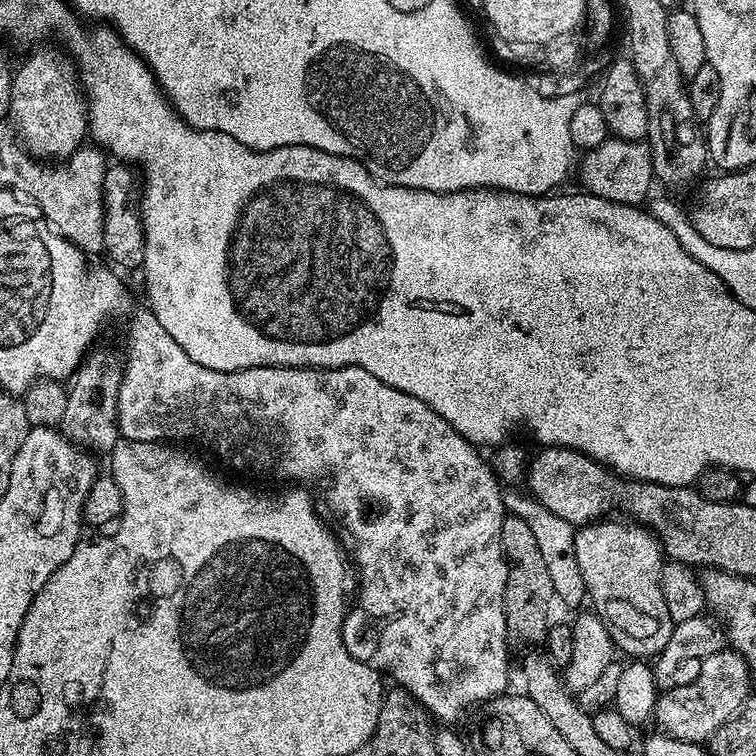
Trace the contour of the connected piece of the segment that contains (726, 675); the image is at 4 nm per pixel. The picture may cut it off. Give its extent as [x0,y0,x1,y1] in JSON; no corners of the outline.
[654,650,753,744]

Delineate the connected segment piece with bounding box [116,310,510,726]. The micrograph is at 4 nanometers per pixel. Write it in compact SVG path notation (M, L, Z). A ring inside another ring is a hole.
M143 310L132 320L132 333L128 336L128 356L126 352L126 359L124 360L124 377L122 378L122 386L118 394L118 418L116 421L120 424L120 434L126 440L154 440L157 442L175 442L180 446L188 446L184 444L193 444L196 448L205 448L208 452L213 452L218 459L224 464L233 464L234 467L240 468L245 464L252 472L269 472L272 476L277 476L280 480L288 480L284 482L291 482L296 486L312 486L308 484L317 484L318 487L324 488L318 492L318 500L322 505L324 503L323 511L330 517L332 515L331 523L338 529L338 539L346 549L347 555L350 557L351 563L354 565L354 572L360 575L360 593L357 594L356 600L354 596L354 604L360 607L360 612L349 610L344 613L344 625L342 626L341 634L345 640L346 649L350 654L359 657L361 655L360 643L363 642L364 636L360 633L360 628L364 628L368 624L368 616L372 619L372 624L376 627L376 660L374 664L381 673L393 676L395 683L399 687L404 688L417 700L424 709L427 710L437 721L441 720L441 725L452 726L456 719L463 714L467 708L472 708L475 704L479 706L487 705L488 701L496 699L498 696L503 696L509 691L508 688L508 640L510 641L510 633L506 626L506 614L504 613L504 591L506 590L506 578L508 577L508 561L504 559L504 545L500 543L502 538L502 522L506 515L504 507L504 492L502 491L502 484L497 479L496 474L493 472L489 461L483 456L480 457L477 445L471 444L466 438L462 438L462 434L458 434L458 430L454 430L454 426L450 426L450 422L446 422L446 418L442 418L438 414L434 414L434 410L430 410L430 406L426 406L426 402L422 402L418 398L414 398L410 394L406 394L402 390L394 390L394 386L386 386L386 382L382 382L382 378L374 378L374 374L370 374L370 370L362 370L361 368L243 368L237 372L219 372L218 370L210 370L206 366L198 366L198 362L194 362L190 358L190 354L186 354L186 350L182 350L182 346L178 346L178 342L174 342L174 338L170 338L170 334L166 334L166 330L162 330L162 326L158 322L158 318L150 310ZM364 498L380 498L384 500L384 508L386 508L386 516L382 516L376 524L364 524L360 522L360 504ZM356 518L356 524L362 528L360 532L364 534L350 534L350 520Z

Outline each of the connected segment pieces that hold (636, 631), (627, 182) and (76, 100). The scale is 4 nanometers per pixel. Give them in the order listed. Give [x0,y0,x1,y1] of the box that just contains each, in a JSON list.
[[574,518,674,658],[578,138,654,205],[8,48,90,162]]

